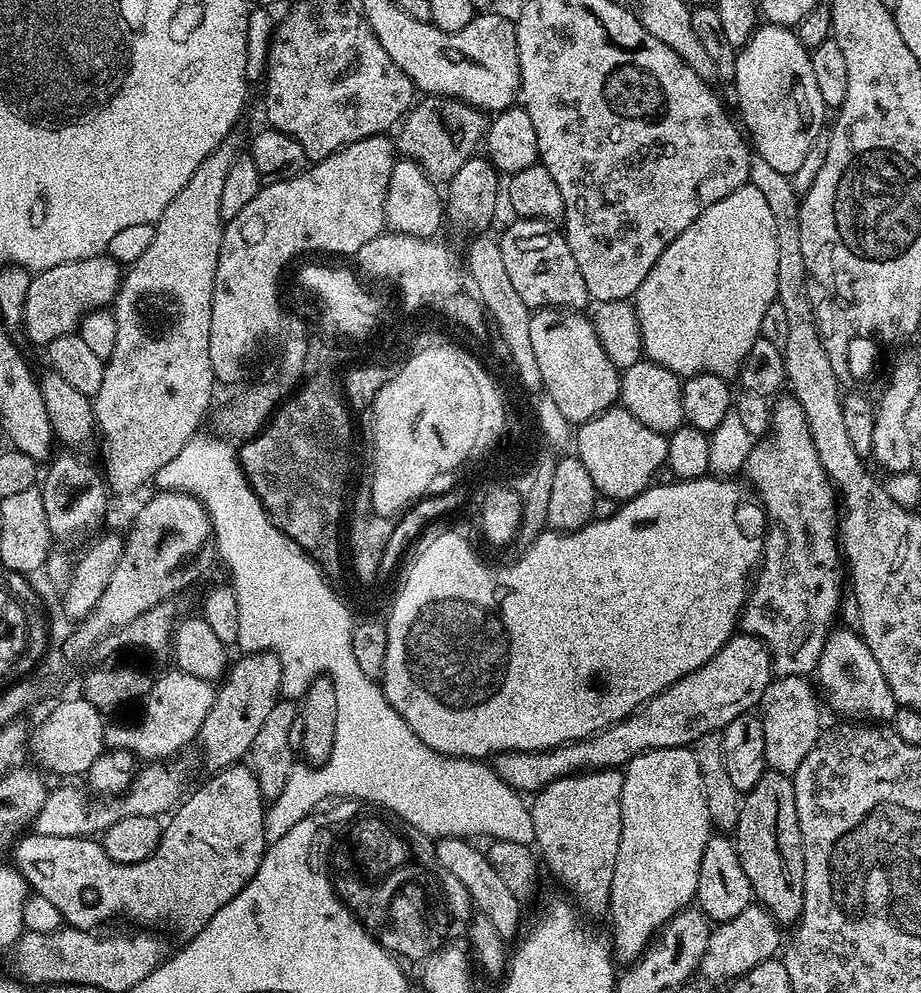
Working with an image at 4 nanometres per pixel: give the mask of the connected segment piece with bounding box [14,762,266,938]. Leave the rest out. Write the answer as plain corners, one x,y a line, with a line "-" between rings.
241,762
232,764
228,768
221,768
211,773
205,784
200,784
196,789
189,791
187,795
181,799
178,807
167,817
166,823
163,825
160,833
160,841
154,850
154,854
150,858
146,858
142,862
134,862
133,864
123,864
122,862
114,862
114,858
110,858
110,854
106,854
103,843
99,839
89,838
87,836
71,836
70,838
54,838
54,834
38,834
33,831
31,834
21,835
20,839
14,845
14,853
16,852
16,860
14,866
24,875
24,879
28,882
28,887
35,895
47,898
50,903
55,906
64,916
64,924
70,928
82,928
85,930
96,930
99,924
107,922
111,916
116,916
121,912
124,916
129,916
132,920
141,920
141,925
156,926
159,920
167,918
171,912
176,912
176,928
180,932
185,932
185,937
191,938
202,930
202,926
206,926
206,922
210,922
210,918
214,918
214,914
218,914
218,910
222,910
222,906
226,906
226,902
230,902
230,898
234,898
234,894
238,894
242,890
242,886
246,886
246,882
250,882
250,878
254,878
254,874
258,870
258,866
264,857
264,849
266,841
264,839
264,809
266,801
258,786
258,778
252,772
251,767
247,763

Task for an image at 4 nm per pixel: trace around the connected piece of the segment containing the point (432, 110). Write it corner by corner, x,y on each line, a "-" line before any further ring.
431,94
423,99
421,104
420,101
413,103
400,121
395,133
397,136
394,136
394,147
401,157
418,162
433,182
447,182
458,174
458,170
462,170
467,160
477,155
479,148
476,147
479,144
481,147
489,121
479,108
472,108
461,100

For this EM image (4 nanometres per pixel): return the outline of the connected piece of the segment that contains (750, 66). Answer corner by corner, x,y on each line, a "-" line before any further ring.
765,23
757,27
753,36
737,51
734,83
736,100
740,103
739,119
742,124
744,119
743,127
755,155
766,158
766,163
774,166
774,170
791,177
792,173
798,170
798,166
802,166
806,150
810,150
812,143
825,131
826,109
814,78
814,66
809,49
804,48
802,42
798,42
791,27

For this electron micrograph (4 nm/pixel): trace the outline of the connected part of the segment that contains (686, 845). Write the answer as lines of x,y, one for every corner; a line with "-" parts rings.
691,747
686,748
655,748
649,752
638,754
623,769
624,781
622,782
622,838
618,842
618,862
614,862
614,882
610,886
610,902
608,903
608,916
612,920
612,955
617,961
631,962
638,959
644,952
646,945
653,936
659,932
667,920
674,918
682,909
689,907
695,901
696,887
698,886
699,866
702,863
702,854
714,825
706,810
706,798
702,790
702,774
698,770
698,758

